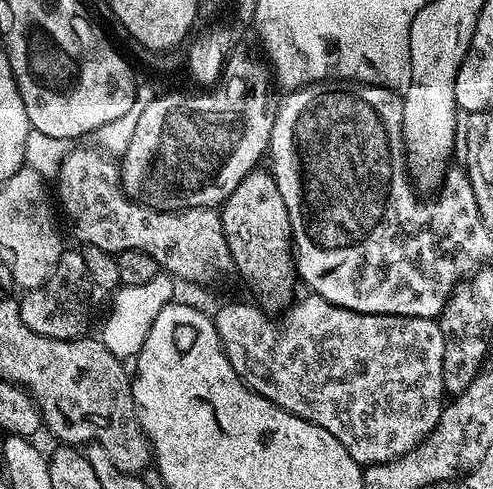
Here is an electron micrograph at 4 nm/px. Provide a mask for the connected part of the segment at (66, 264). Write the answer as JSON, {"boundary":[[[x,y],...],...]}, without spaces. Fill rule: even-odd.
{"boundary":[[[63,250],[55,270],[41,286],[29,290],[21,298],[20,314],[23,322],[36,334],[46,335],[48,338],[72,340],[83,336],[89,329],[90,307],[88,299],[94,286],[86,270],[83,252],[79,250]]]}

